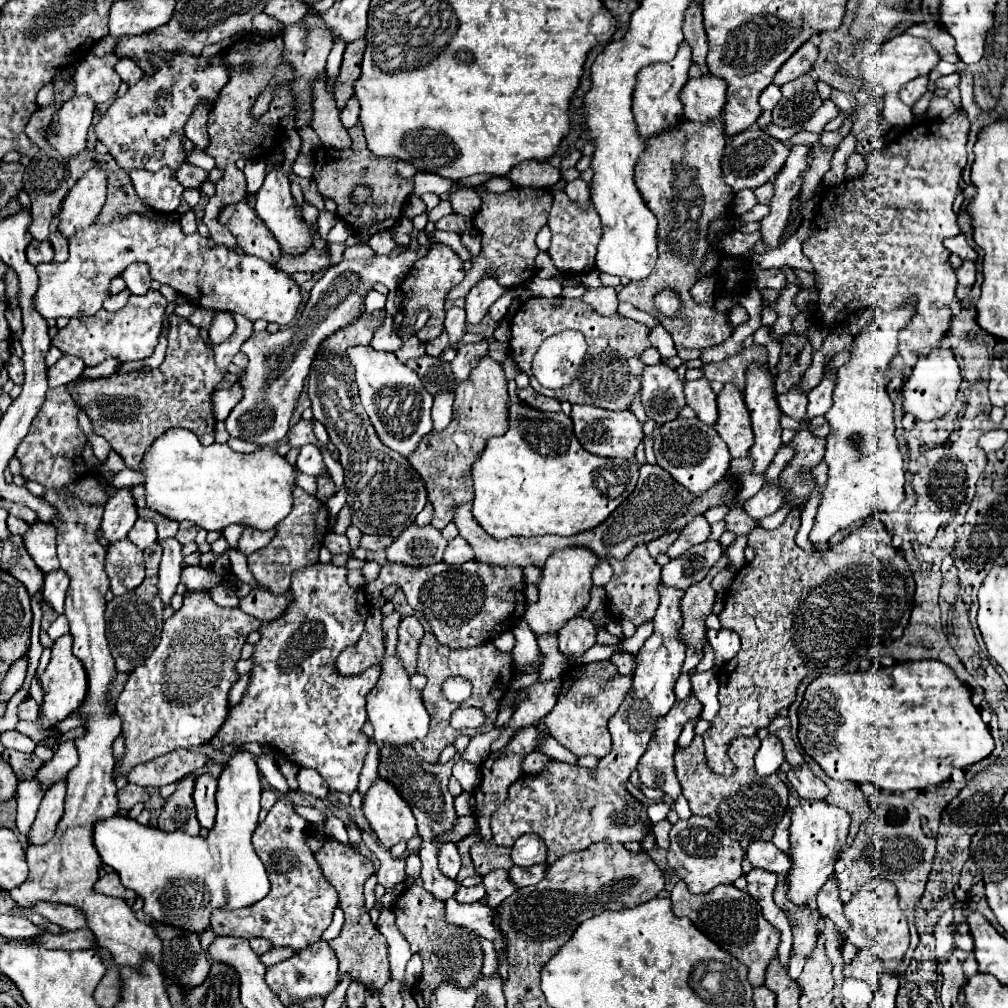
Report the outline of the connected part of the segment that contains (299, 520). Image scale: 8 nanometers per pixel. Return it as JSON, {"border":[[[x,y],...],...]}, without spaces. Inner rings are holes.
{"border":[[[298,484],[292,488],[292,496],[294,496],[292,512],[276,526],[276,536],[270,540],[266,548],[260,548],[258,552],[252,552],[248,556],[248,568],[252,576],[256,578],[258,584],[266,586],[270,592],[288,592],[292,572],[318,562],[318,552],[322,548],[324,534],[328,532],[330,512],[326,504],[316,500],[316,496],[302,490]]]}

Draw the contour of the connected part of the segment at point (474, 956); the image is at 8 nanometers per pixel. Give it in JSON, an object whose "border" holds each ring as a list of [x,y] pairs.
{"border":[[[420,876],[408,878],[408,888],[398,896],[392,910],[396,914],[396,924],[398,924],[400,932],[410,942],[412,952],[420,954],[420,958],[424,962],[422,976],[412,988],[412,996],[420,1006],[426,1006],[430,1002],[432,992],[438,988],[438,984],[442,980],[452,980],[454,984],[462,984],[462,978],[466,978],[466,976],[468,976],[468,982],[464,980],[464,984],[472,984],[472,980],[476,980],[476,976],[482,970],[482,960],[484,960],[484,952],[476,940],[476,934],[468,932],[466,928],[450,926],[446,922],[444,904],[440,900],[436,902],[430,896],[430,892],[426,892],[422,888]]]}

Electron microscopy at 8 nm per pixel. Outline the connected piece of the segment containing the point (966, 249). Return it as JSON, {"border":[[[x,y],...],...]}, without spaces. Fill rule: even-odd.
{"border":[[[958,234],[958,236],[954,236],[954,238],[946,238],[946,240],[944,240],[944,246],[946,246],[950,252],[958,254],[962,260],[976,260],[976,252],[974,252],[972,246],[966,242],[964,234]]]}

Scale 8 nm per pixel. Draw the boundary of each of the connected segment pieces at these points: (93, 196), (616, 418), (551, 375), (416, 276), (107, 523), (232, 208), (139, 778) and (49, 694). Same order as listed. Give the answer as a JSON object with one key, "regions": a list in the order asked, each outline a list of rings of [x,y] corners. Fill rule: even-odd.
{"regions":[[[[90,168],[68,192],[58,214],[58,230],[64,238],[94,224],[106,200],[106,176],[100,168]]],[[[576,404],[572,406],[572,422],[574,422],[574,432],[576,438],[580,440],[580,444],[596,454],[596,456],[608,456],[608,458],[624,458],[630,460],[634,458],[636,446],[642,442],[644,438],[644,430],[640,420],[632,414],[632,410],[606,410],[606,408],[598,408],[592,404]]],[[[564,330],[542,342],[532,362],[532,374],[546,388],[564,388],[576,378],[586,354],[588,344],[582,332]]],[[[432,244],[432,248],[428,250],[426,256],[422,256],[408,272],[408,276],[404,278],[404,282],[400,284],[400,290],[404,292],[404,324],[412,326],[416,322],[416,314],[424,308],[430,312],[430,320],[426,322],[426,326],[422,330],[416,332],[416,336],[422,342],[432,342],[434,338],[438,338],[444,330],[444,300],[446,294],[452,286],[460,284],[464,278],[464,262],[462,258],[446,244]]],[[[116,490],[116,494],[108,500],[102,518],[102,534],[112,544],[128,536],[134,522],[138,520],[136,506],[132,504],[132,496],[124,490]]],[[[246,200],[224,206],[218,222],[236,236],[236,242],[244,254],[252,254],[276,264],[276,256],[280,256],[280,244],[276,244],[276,238],[268,226],[256,216],[254,208],[250,208]]],[[[172,750],[150,762],[134,766],[128,774],[128,780],[144,788],[150,788],[150,786],[162,788],[166,784],[180,782],[182,778],[202,768],[206,762],[208,762],[206,756],[194,754],[190,750]]],[[[72,634],[60,636],[52,646],[52,658],[42,674],[42,690],[44,690],[44,706],[40,716],[44,718],[44,726],[52,726],[58,720],[64,720],[72,710],[76,710],[88,692],[88,676],[84,664],[72,654]]]]}

